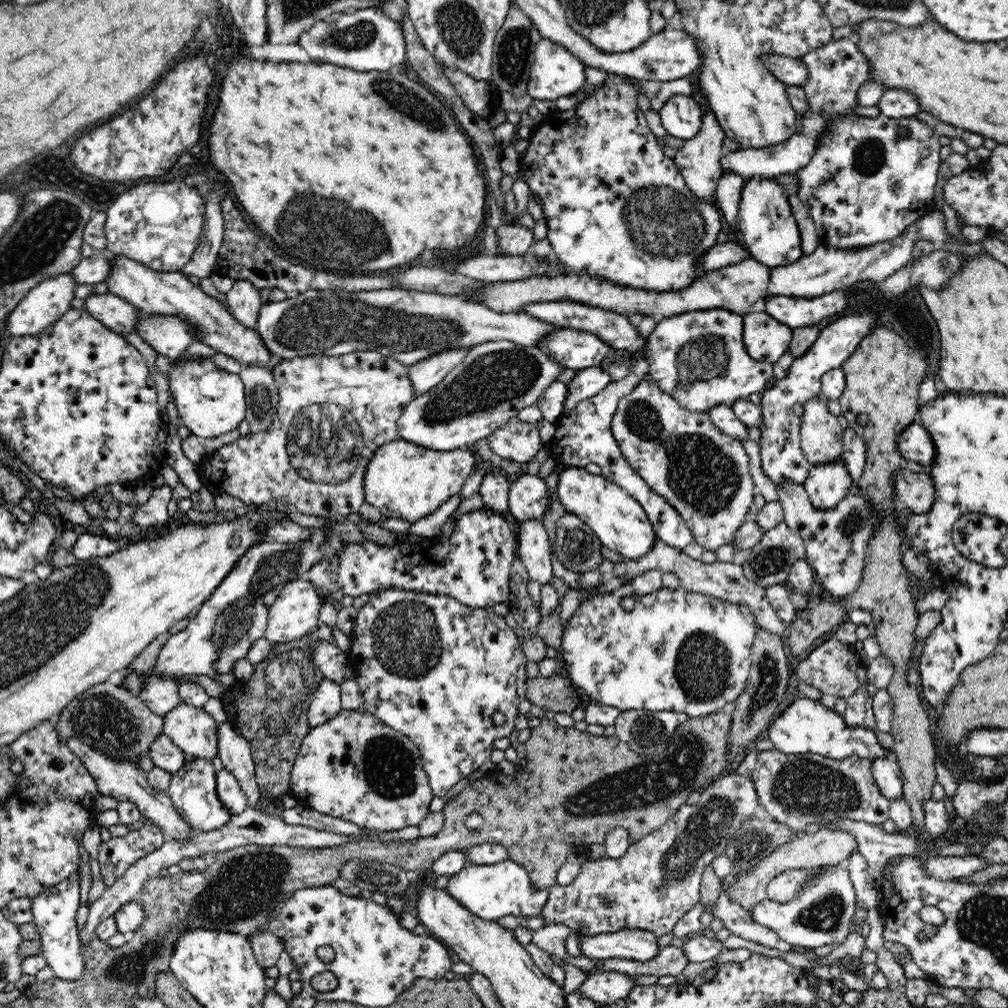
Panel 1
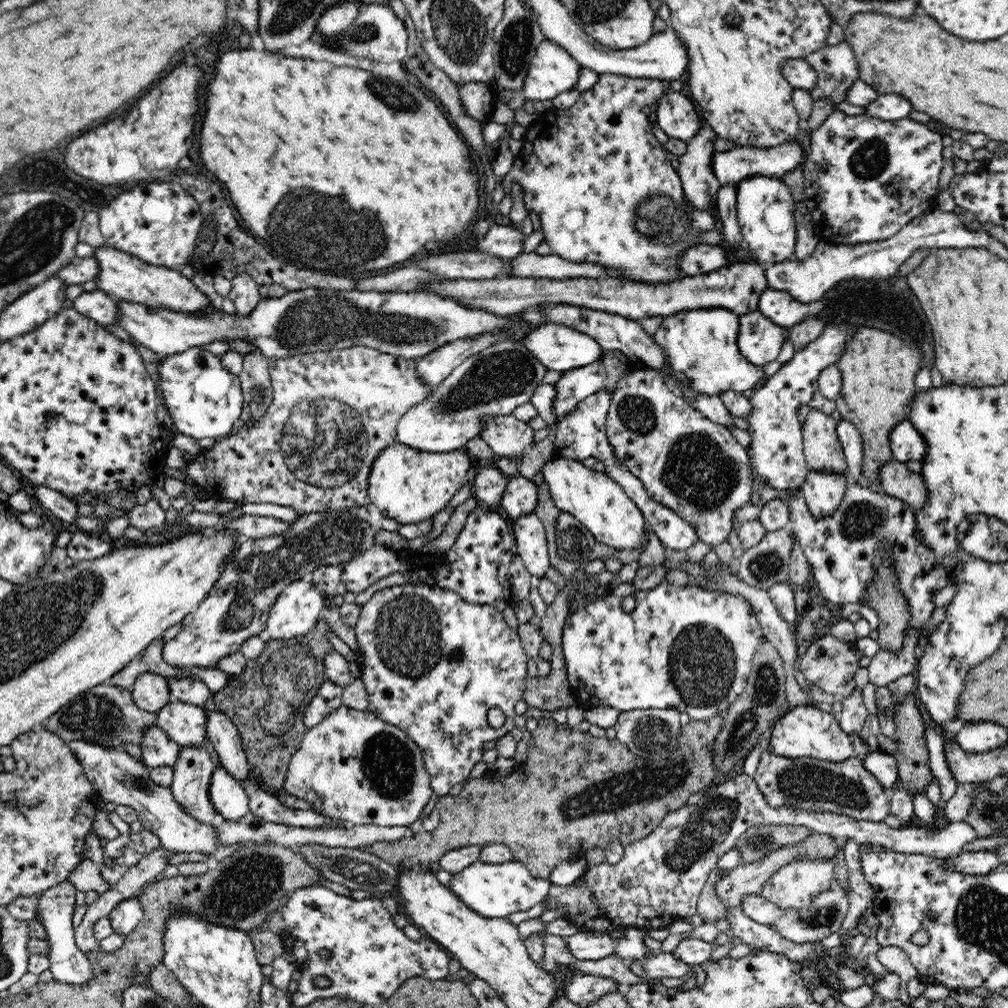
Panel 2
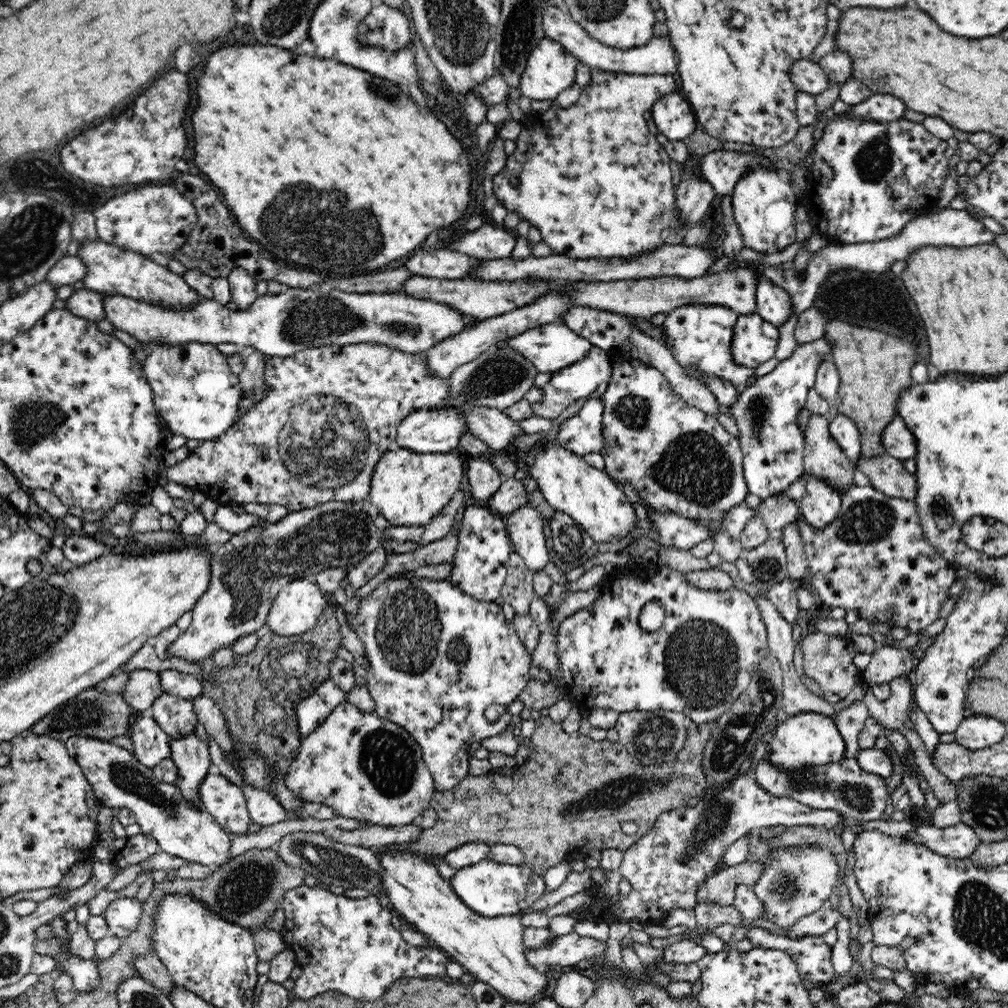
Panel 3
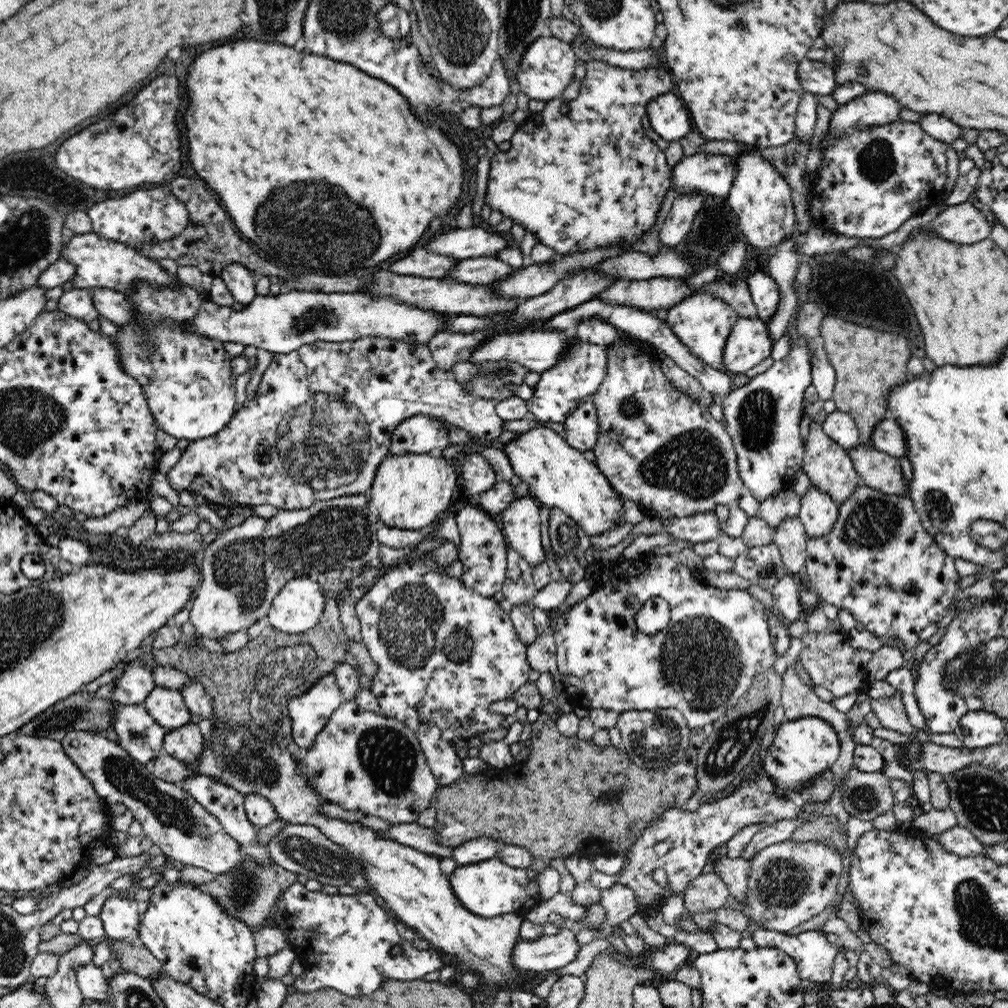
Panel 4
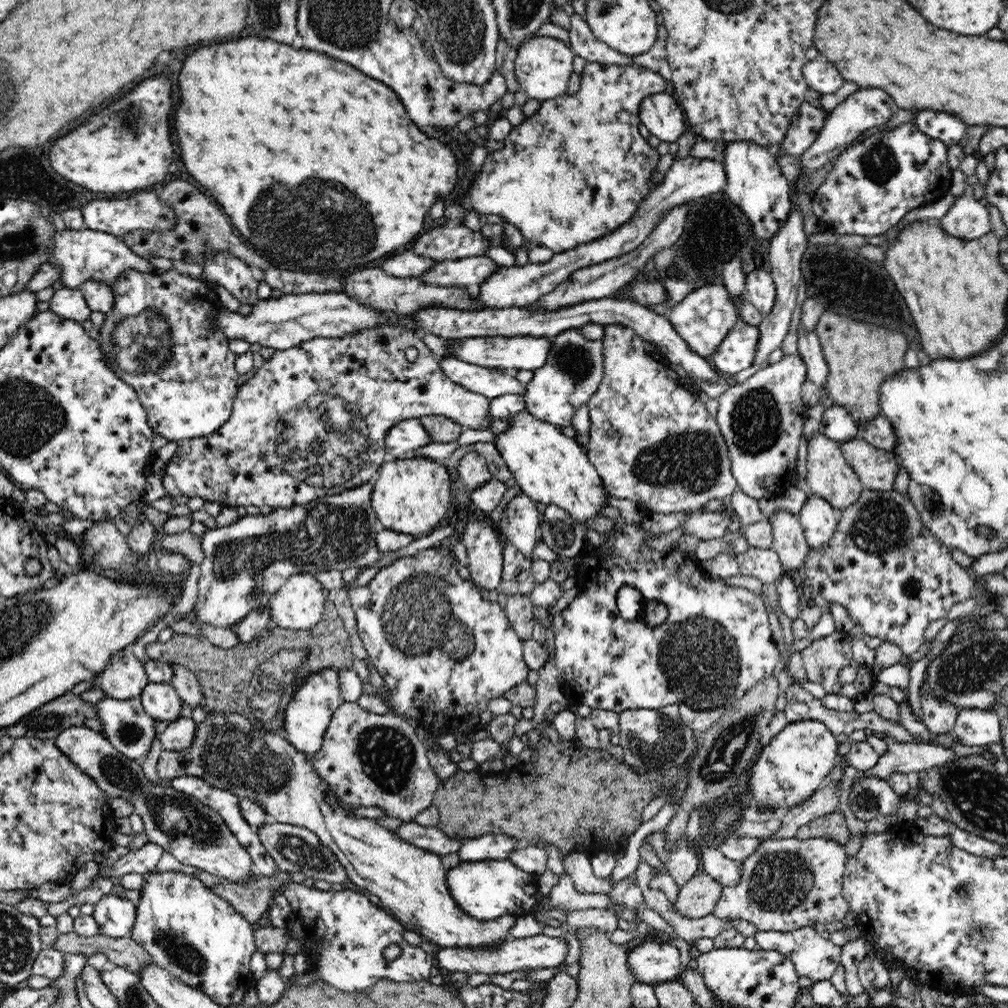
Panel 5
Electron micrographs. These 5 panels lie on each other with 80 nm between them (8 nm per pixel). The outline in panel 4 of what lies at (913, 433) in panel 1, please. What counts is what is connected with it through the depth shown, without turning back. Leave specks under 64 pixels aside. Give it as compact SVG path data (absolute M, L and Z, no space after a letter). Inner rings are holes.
M888 415L872 432L871 445L874 449L892 457L901 458L907 454L904 432L895 420Z

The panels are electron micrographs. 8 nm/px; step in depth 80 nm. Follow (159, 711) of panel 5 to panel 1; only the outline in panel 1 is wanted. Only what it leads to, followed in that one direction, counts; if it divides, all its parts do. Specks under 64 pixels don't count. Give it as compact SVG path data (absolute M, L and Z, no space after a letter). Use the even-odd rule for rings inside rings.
M186 703L162 715L162 730L185 754L212 759L218 754L216 721L203 708Z

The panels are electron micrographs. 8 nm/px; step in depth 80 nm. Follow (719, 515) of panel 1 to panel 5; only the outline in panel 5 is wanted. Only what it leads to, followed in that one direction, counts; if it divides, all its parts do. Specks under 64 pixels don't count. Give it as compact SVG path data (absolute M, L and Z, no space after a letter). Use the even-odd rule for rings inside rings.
M603 325L604 336L602 338L602 348L604 359L604 374L598 386L598 390L590 397L587 402L590 418L589 442L586 444L587 458L595 467L599 478L601 479L604 491L608 496L614 498L626 499L638 502L639 506L648 507L654 513L670 514L670 512L690 512L699 511L702 504L706 504L708 500L722 500L728 498L730 494L737 490L738 484L733 478L731 472L729 453L723 440L721 431L717 426L715 417L709 414L706 406L699 399L697 393L688 391L682 387L678 377L674 378L668 374L668 369L673 368L669 360L660 354L655 344L640 338L632 328L626 325Z

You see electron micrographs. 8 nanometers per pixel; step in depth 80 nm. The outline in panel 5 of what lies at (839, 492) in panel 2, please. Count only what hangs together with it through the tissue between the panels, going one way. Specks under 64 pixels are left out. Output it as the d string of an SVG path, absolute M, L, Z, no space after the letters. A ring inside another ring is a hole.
M810 495L799 512L799 521L809 547L804 562L808 561L812 552L818 552L831 542L838 526L838 517L839 513L832 505L818 496Z

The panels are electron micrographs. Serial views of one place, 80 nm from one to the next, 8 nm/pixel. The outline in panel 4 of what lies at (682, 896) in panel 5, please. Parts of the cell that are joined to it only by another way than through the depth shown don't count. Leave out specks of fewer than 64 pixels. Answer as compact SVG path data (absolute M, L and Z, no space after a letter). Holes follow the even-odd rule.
M714 872L696 876L682 896L684 907L691 917L720 909L731 898L728 886Z

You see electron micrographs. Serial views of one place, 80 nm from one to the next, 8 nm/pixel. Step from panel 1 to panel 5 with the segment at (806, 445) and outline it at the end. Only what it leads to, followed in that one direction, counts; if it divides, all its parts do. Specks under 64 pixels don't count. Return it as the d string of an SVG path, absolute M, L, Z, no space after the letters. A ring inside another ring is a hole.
M820 433L812 436L808 441L808 459L807 459L808 474L805 478L805 488L810 495L818 496L829 505L834 507L836 512L847 509L848 506L853 505L859 498L864 488L855 470L840 451L839 444L823 436Z

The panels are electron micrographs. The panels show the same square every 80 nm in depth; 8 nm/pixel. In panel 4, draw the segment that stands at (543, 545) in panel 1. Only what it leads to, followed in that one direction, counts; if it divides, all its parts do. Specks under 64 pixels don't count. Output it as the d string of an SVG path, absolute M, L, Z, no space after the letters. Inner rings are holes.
M530 495L515 499L497 517L507 545L533 566L545 562L540 538L540 513Z

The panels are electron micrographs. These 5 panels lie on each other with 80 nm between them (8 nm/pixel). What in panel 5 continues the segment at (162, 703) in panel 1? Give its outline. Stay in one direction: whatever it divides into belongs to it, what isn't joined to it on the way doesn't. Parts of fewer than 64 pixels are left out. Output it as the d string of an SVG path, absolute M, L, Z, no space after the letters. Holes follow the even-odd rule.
M131 645L112 654L106 668L88 681L92 684L89 690L102 691L116 700L140 697L149 684L144 664L132 653Z

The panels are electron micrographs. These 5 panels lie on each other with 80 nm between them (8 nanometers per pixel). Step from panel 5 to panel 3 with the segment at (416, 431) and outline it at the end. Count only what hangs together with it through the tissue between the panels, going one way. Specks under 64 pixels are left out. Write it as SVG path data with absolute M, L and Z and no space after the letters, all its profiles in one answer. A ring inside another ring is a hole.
M453 408L444 412L418 410L400 422L395 446L418 454L450 453L465 433L469 430L463 416Z

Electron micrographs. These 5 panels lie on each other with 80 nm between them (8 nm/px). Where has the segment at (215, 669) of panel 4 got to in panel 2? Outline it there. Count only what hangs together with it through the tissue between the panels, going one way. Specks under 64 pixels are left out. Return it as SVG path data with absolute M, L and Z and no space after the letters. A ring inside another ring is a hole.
M320 616L318 624L306 634L289 639L268 639L262 652L256 658L246 660L244 672L239 675L228 675L226 686L212 694L212 700L216 704L215 708L222 711L234 723L234 727L240 733L242 748L251 765L255 781L271 791L284 786L289 762L301 747L303 736L307 731L306 725L302 721L304 708L319 692L322 683L327 680L324 659L328 653L334 651L330 641L331 633L334 633L331 626L328 625L325 617ZM266 708L272 708L270 718L267 718L270 724L260 724L262 714L266 718Z

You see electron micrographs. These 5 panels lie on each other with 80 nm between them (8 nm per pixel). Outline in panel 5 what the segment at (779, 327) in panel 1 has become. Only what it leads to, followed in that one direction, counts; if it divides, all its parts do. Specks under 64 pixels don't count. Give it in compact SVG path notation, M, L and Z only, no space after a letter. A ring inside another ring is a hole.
M740 319L720 342L716 352L710 356L714 370L721 375L734 375L752 366L756 355L756 342L758 327L750 326Z

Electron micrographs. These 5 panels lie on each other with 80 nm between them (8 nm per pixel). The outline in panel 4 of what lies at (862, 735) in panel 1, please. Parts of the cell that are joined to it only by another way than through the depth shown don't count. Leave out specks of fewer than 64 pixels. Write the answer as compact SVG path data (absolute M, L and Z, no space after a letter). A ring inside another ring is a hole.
M802 717L791 721L784 720L777 728L777 734L771 744L767 748L766 754L761 758L759 766L761 776L767 780L763 781L763 785L767 790L778 795L778 797L784 797L789 799L791 792L799 793L802 789L805 789L810 783L813 783L818 777L823 775L831 766L837 761L841 752L841 735L839 735L830 726L828 721L824 721L818 717Z

